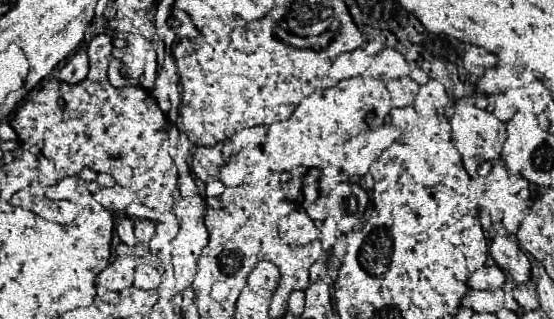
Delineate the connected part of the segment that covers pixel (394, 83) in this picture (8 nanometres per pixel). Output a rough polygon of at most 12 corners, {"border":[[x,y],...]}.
{"border":[[410,77],[390,79],[394,107],[412,105],[420,85]]}

